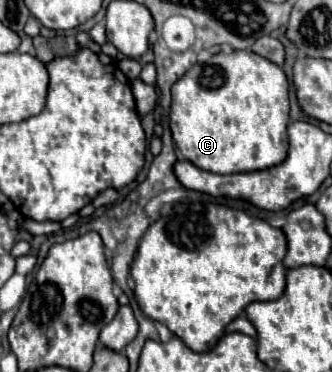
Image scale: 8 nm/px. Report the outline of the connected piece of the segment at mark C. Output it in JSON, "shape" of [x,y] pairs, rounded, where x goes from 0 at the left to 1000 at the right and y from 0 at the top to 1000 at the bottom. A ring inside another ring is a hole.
{"shape":[[[759,137],[657,142],[518,228],[512,347],[548,417],[639,465],[807,454],[867,411],[867,218],[855,191]]]}

